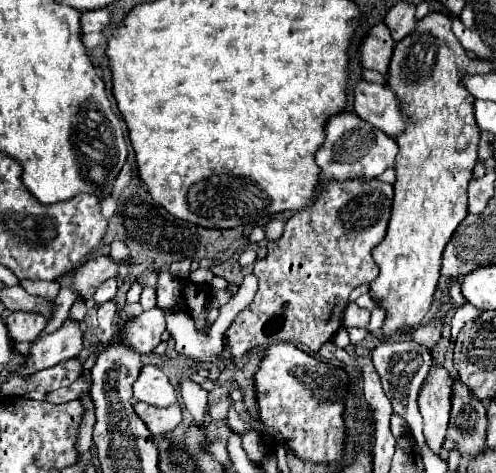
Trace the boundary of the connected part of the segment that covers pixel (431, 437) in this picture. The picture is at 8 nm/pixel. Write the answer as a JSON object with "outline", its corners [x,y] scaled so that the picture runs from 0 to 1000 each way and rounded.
{"outline":[[[869,780],[865,805],[845,831],[845,869],[853,877],[853,915],[865,947],[885,960],[905,899],[909,822],[901,780]]]}

